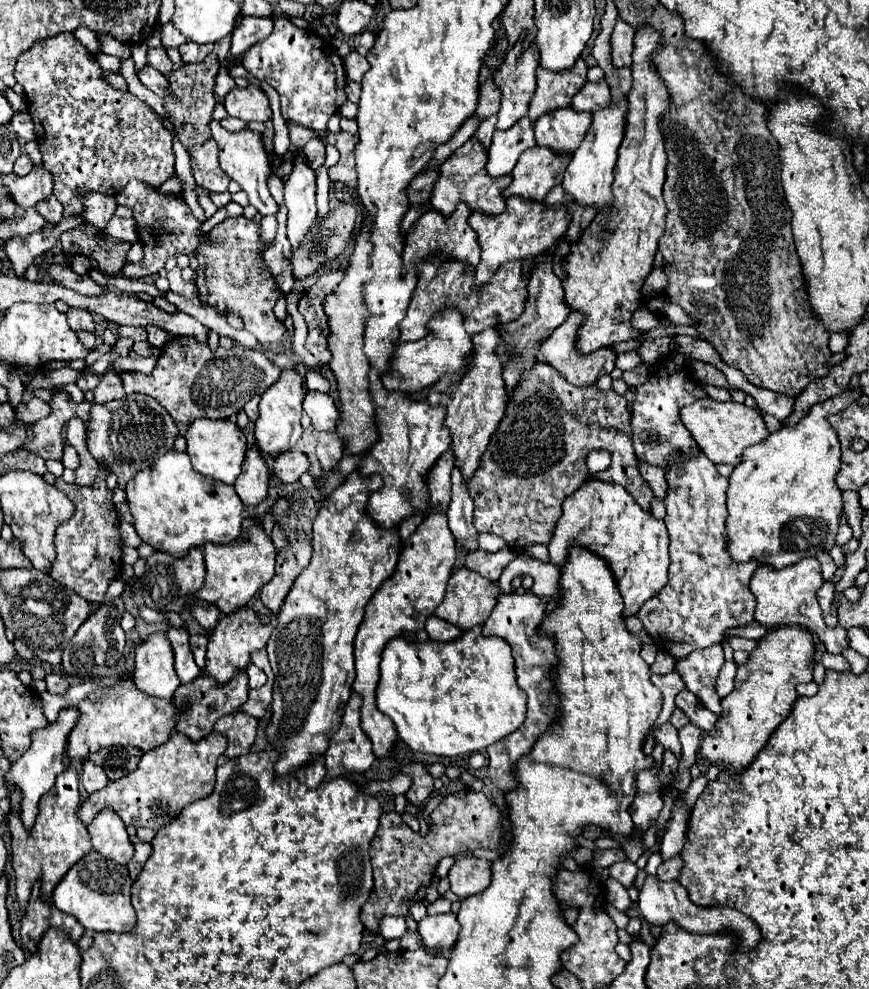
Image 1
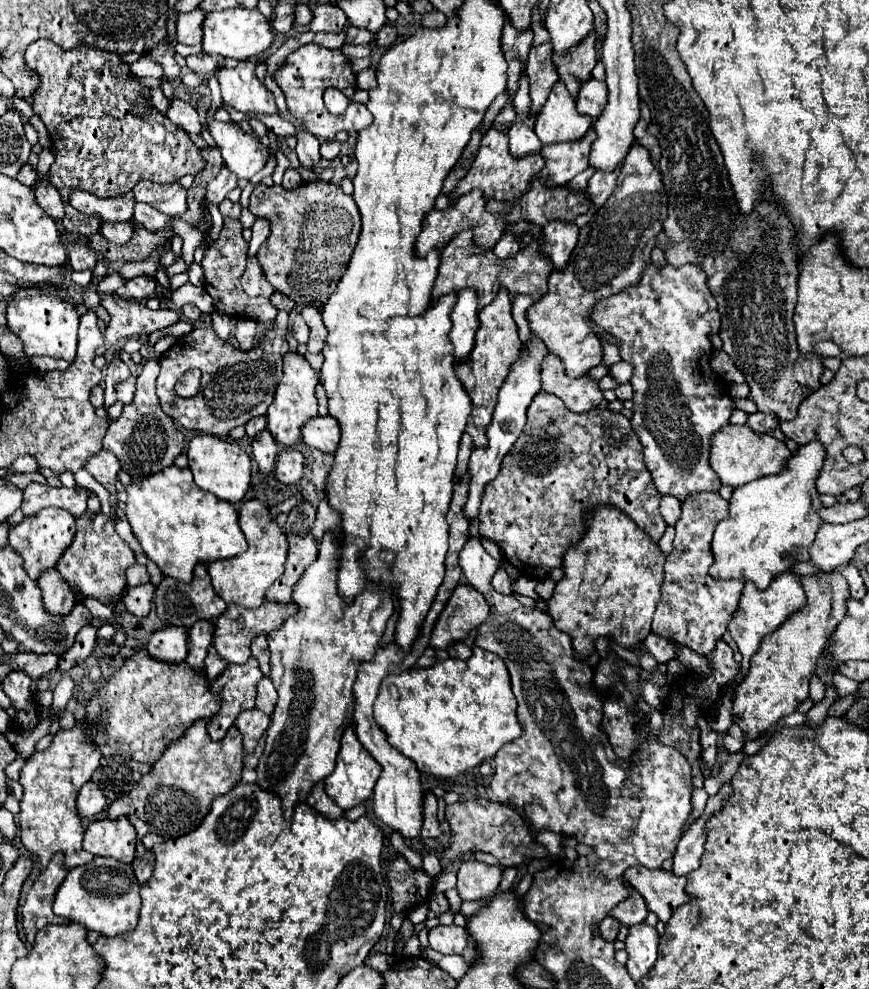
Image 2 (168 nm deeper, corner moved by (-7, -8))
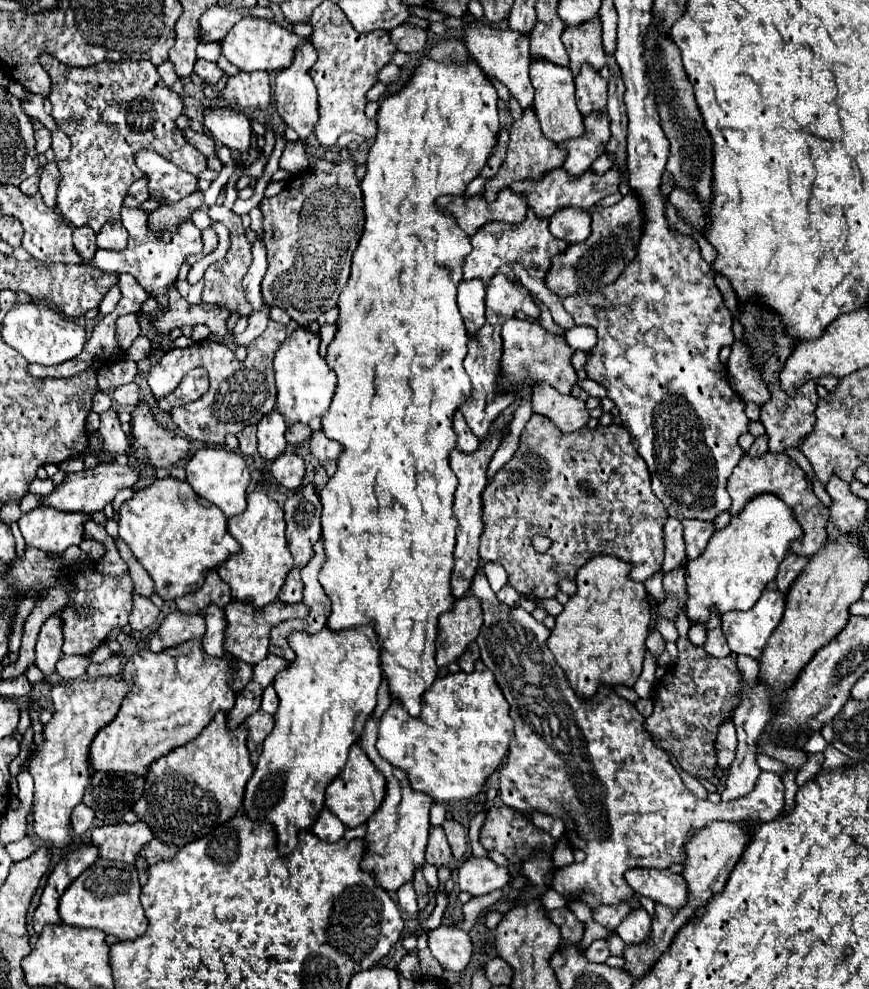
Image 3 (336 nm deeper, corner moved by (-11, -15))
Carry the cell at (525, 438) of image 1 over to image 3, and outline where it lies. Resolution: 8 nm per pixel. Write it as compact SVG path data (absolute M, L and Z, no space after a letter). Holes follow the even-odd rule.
M532 413L530 421L520 435L518 453L496 473L494 481L484 489L484 533L480 543L482 561L496 561L508 573L508 585L528 599L550 599L556 595L558 579L574 579L576 571L592 557L600 553L616 555L634 565L632 579L646 581L660 571L664 561L664 523L666 507L656 499L650 489L650 475L644 459L636 453L630 441L630 433L616 423L598 425L596 429L582 427L574 433L560 431L544 415ZM518 469L522 481L514 483L512 473ZM548 535L552 541L546 553L540 553L532 545L532 537Z

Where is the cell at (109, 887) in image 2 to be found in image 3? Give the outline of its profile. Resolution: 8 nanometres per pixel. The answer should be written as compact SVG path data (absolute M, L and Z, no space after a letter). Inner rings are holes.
M98 859L64 891L58 913L66 925L94 927L118 939L130 941L142 937L148 927L146 915L140 905L140 883L136 867L126 863L112 863L108 859Z

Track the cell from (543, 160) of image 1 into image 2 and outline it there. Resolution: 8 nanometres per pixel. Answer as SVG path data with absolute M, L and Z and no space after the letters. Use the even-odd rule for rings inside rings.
M592 128L576 142L568 144L546 144L542 148L542 156L546 158L546 164L538 178L548 178L548 186L564 186L568 184L576 174L586 170L588 164L588 152L592 142L596 140L596 132Z

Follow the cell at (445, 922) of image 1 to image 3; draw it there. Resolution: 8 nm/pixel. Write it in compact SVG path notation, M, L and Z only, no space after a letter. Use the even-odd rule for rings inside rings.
M440 925L428 933L428 947L444 969L462 971L472 957L472 941L462 929Z

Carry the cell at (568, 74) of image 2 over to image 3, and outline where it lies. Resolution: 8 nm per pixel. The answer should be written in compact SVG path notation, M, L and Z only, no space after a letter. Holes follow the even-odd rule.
M600 19L584 23L584 27L574 27L572 31L562 33L562 43L570 55L570 69L576 75L584 63L590 63L594 71L606 65L602 51L602 25Z

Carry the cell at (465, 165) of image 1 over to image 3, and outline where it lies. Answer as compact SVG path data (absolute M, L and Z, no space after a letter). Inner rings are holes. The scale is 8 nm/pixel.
M526 109L522 119L514 121L514 125L510 127L510 141L508 141L506 159L502 161L498 173L484 185L484 191L480 195L484 195L484 199L488 199L488 201L494 201L496 193L506 189L512 181L524 181L524 179L536 181L536 179L544 177L546 173L562 167L562 163L564 163L564 151L556 143L548 143L548 139L544 139L534 111Z

